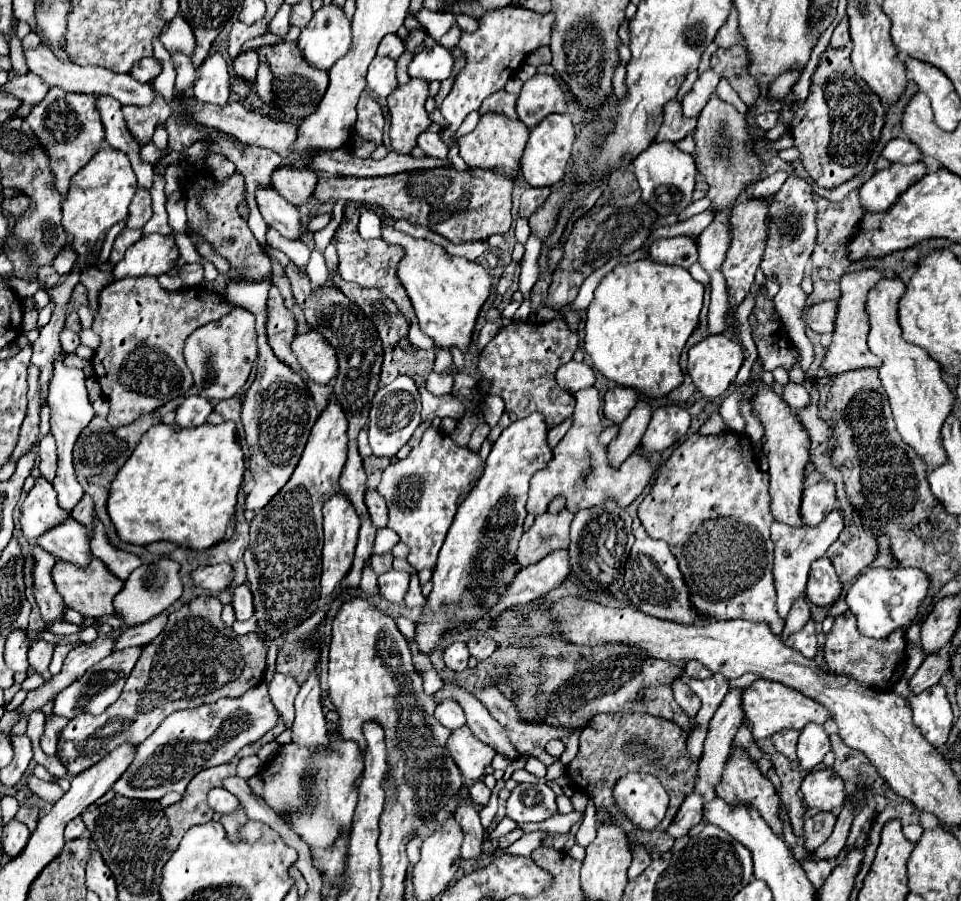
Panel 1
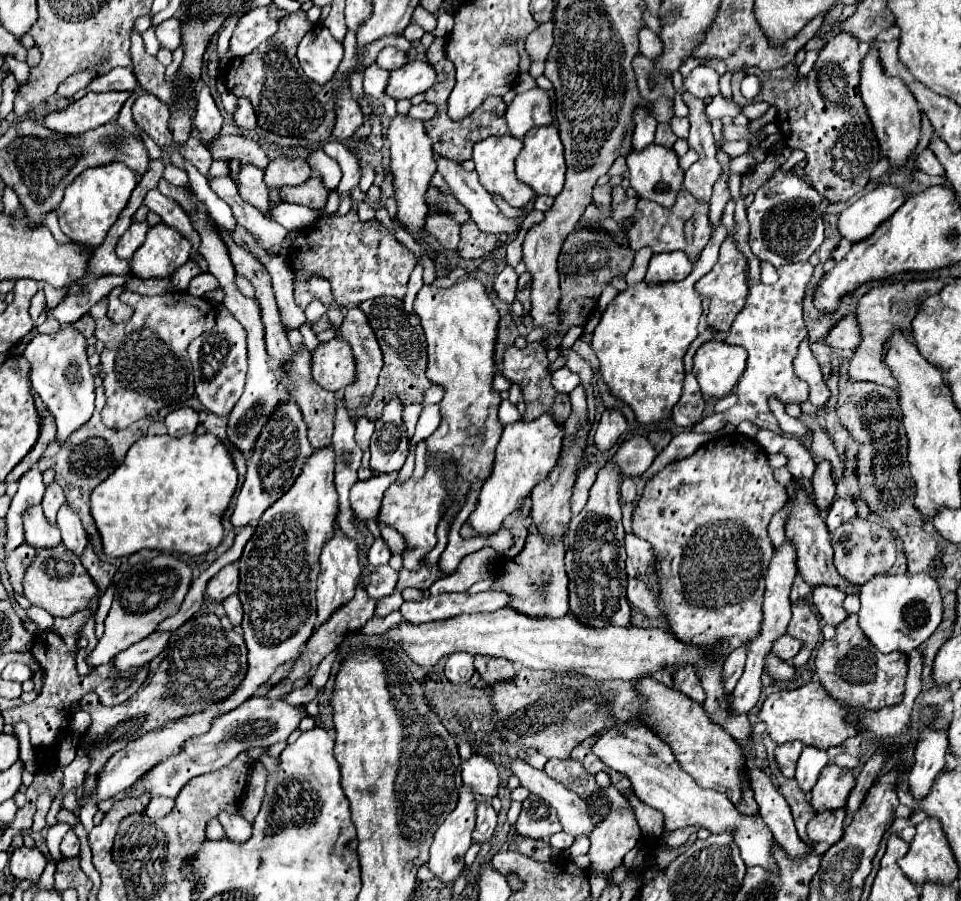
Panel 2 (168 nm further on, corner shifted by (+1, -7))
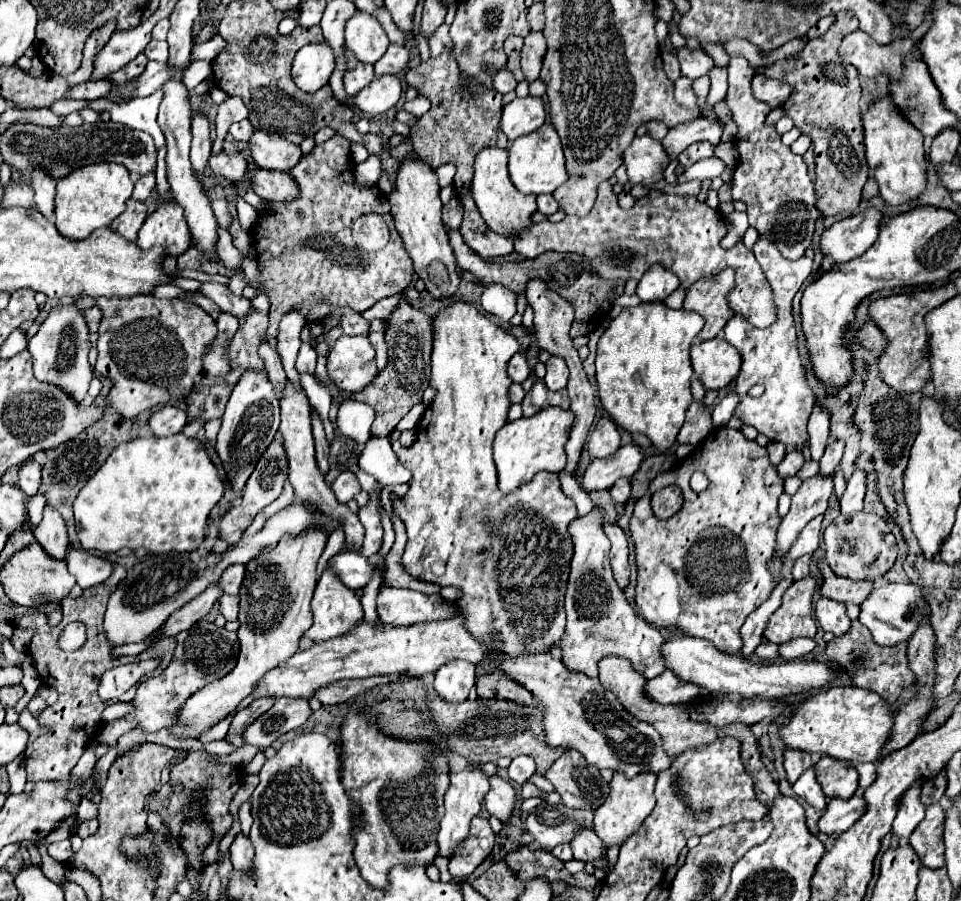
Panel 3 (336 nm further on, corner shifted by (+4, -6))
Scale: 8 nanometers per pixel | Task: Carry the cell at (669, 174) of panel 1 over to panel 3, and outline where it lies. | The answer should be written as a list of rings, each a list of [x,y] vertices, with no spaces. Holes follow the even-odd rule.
[[[645,133],[643,137],[635,137],[633,143],[625,149],[623,163],[633,185],[651,185],[663,179],[663,169],[667,167],[669,157],[663,145]]]

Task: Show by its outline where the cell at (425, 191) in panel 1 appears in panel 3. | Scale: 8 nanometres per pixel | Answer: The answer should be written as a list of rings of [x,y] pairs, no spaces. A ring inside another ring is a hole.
[[[257,169],[251,179],[253,191],[267,201],[287,201],[297,197],[297,183],[289,177],[289,173]]]

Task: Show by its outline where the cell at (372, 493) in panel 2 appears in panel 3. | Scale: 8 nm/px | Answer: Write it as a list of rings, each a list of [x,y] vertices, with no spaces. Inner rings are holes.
[[[343,471],[331,485],[335,497],[339,503],[347,503],[351,501],[359,491],[361,491],[361,485],[357,481],[357,477],[351,473],[351,471]]]

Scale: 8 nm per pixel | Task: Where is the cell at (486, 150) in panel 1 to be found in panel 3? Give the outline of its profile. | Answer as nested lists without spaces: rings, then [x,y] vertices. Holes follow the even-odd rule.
[[[483,149],[475,159],[475,177],[473,177],[473,199],[477,203],[477,209],[489,229],[495,233],[501,233],[503,237],[513,239],[515,233],[521,229],[527,229],[527,225],[533,225],[531,215],[537,211],[535,197],[523,195],[515,189],[515,185],[509,181],[507,173],[507,151],[505,149]]]

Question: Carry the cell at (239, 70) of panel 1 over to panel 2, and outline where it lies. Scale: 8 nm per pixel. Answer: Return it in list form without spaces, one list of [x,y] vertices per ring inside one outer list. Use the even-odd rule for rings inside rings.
[[[236,98],[236,100],[238,102],[236,102],[236,110],[234,110],[234,122],[246,130],[256,128],[256,114],[254,114],[252,102],[248,102],[248,98]]]

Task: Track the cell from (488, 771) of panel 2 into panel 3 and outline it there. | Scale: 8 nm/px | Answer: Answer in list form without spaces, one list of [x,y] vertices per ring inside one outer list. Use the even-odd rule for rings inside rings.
[[[499,775],[489,777],[489,783],[491,789],[485,795],[485,807],[489,815],[497,817],[501,823],[507,823],[515,809],[515,789],[511,787],[509,781],[501,779]]]

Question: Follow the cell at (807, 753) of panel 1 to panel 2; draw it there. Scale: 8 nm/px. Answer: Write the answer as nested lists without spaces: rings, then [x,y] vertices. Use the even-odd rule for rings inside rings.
[[[804,746],[800,758],[798,758],[798,766],[796,766],[796,780],[800,784],[800,788],[804,792],[810,792],[812,786],[818,780],[818,774],[824,766],[828,766],[828,754],[824,750],[816,750],[812,746]]]

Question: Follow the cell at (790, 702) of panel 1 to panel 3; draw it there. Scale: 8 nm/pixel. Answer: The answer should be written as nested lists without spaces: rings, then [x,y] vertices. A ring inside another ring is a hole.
[[[829,687],[825,693],[817,693],[805,699],[799,707],[793,707],[789,723],[781,729],[781,739],[787,747],[801,749],[807,753],[831,755],[847,761],[877,763],[883,759],[883,747],[889,741],[887,737],[893,729],[893,721],[895,721],[893,707],[887,701],[883,701],[883,697],[879,697],[877,693],[869,689],[859,689],[859,687]]]

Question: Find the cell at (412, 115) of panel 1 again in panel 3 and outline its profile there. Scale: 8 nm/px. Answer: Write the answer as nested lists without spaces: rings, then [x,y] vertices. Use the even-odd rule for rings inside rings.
[[[421,159],[401,163],[401,169],[399,169],[397,181],[395,181],[395,189],[389,193],[389,203],[391,203],[395,227],[405,243],[409,257],[413,259],[415,273],[419,275],[419,279],[423,279],[429,295],[435,299],[453,297],[455,291],[459,289],[459,273],[457,273],[457,265],[455,265],[455,253],[449,245],[449,237],[447,237],[447,231],[445,231],[443,221],[441,221],[441,207],[443,205],[439,199],[439,183],[437,183],[435,171]],[[433,261],[439,261],[445,265],[449,281],[437,283],[431,279],[429,265]]]

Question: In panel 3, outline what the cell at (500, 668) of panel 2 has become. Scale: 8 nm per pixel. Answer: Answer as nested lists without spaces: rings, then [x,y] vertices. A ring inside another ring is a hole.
[[[491,673],[491,675],[483,675],[483,677],[477,677],[477,695],[481,699],[491,699],[491,697],[497,697],[497,699],[505,699],[505,701],[517,701],[519,705],[533,705],[533,695],[521,687],[519,683],[511,681],[505,673]]]

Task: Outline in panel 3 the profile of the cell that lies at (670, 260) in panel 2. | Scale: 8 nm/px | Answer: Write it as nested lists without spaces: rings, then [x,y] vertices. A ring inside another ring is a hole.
[[[653,265],[643,275],[643,279],[639,281],[639,285],[637,285],[637,297],[641,299],[641,303],[663,301],[677,287],[679,287],[679,279],[671,271],[661,269],[661,265]]]

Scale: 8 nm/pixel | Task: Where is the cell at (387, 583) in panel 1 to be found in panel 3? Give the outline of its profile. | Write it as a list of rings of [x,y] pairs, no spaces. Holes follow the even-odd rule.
[[[339,551],[329,559],[331,571],[353,591],[365,587],[373,575],[373,567],[361,553]]]

